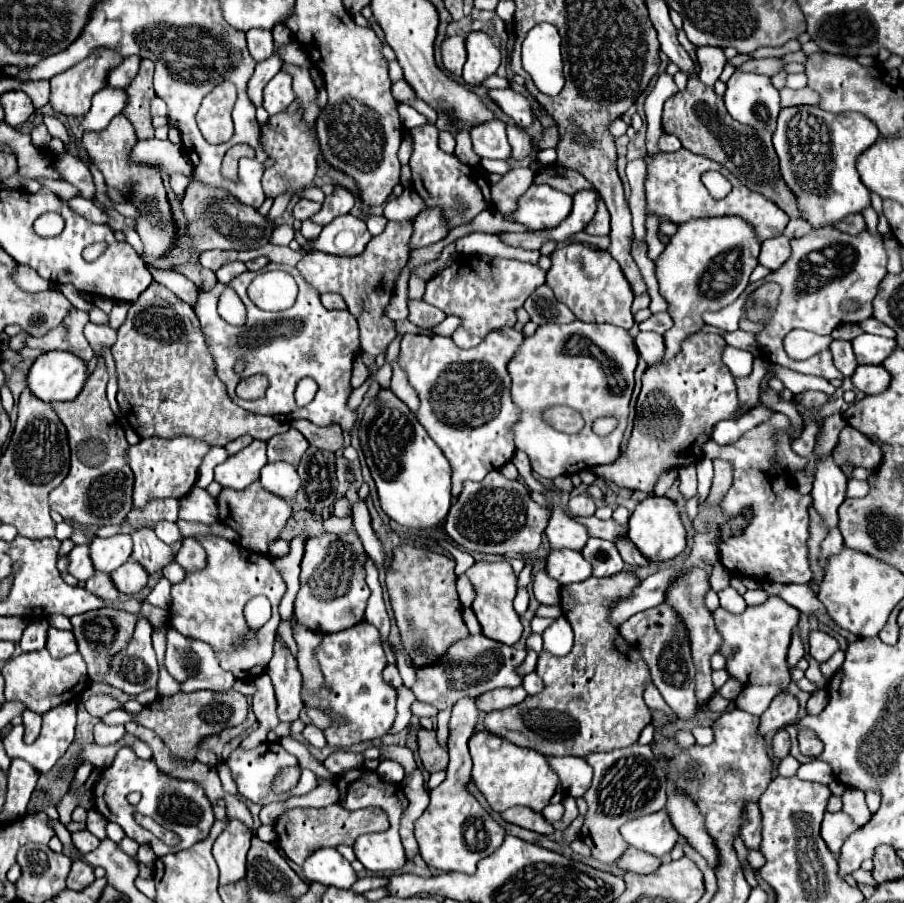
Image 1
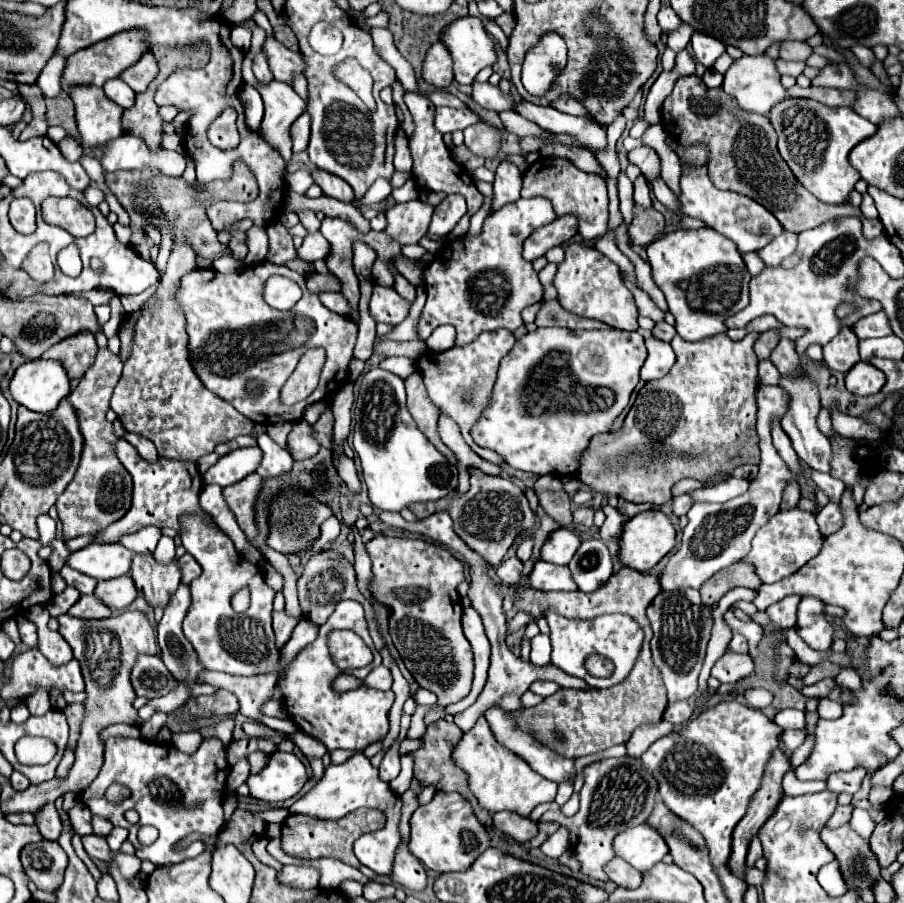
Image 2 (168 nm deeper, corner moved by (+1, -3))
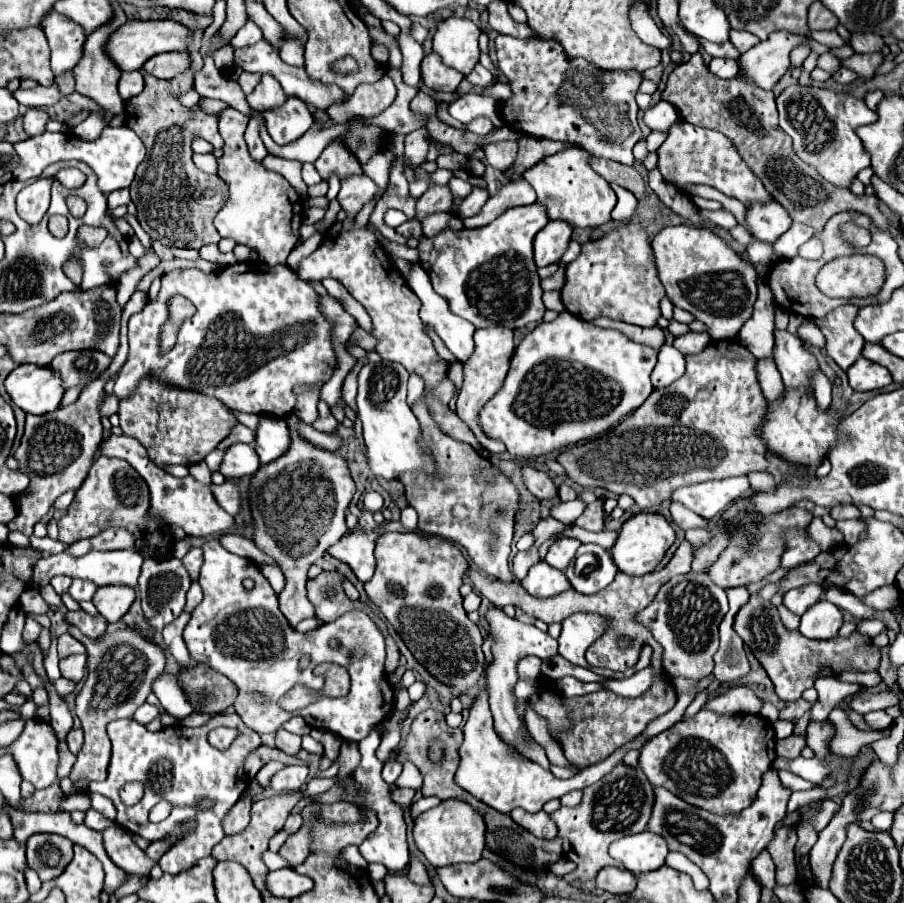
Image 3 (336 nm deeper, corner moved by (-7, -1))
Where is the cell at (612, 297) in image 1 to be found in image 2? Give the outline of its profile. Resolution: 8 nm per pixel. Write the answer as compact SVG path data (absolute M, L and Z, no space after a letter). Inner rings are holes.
M571 242L565 246L565 260L557 268L555 276L555 288L559 292L557 300L559 304L585 318L597 318L601 322L607 322L613 328L619 330L637 330L637 318L639 310L635 306L635 298L631 290L621 280L621 270L615 262L611 262L607 256L603 256L599 250Z

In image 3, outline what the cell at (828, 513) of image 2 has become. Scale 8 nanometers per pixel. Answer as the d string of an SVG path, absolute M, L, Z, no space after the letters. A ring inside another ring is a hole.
M837 520L837 522L835 522L835 528L843 534L843 538L845 538L847 544L849 544L849 542L855 544L855 542L859 540L861 532L863 532L863 524L857 522L857 520Z

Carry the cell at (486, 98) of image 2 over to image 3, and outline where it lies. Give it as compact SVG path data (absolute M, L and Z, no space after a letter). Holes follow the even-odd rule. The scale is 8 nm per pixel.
M477 64L477 68L473 68L473 72L469 74L467 78L473 86L479 86L479 88L487 88L493 84L493 76L489 70L485 70L481 64Z

